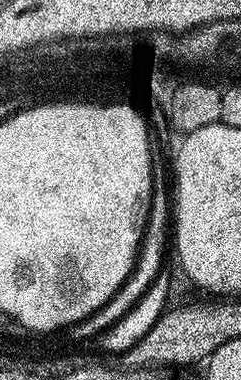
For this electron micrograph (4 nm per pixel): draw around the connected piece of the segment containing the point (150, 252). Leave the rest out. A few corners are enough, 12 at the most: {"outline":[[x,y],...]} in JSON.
{"outline":[[153,174],[149,215],[129,280],[93,316],[61,334],[74,345],[125,315],[164,269],[170,193]]}

